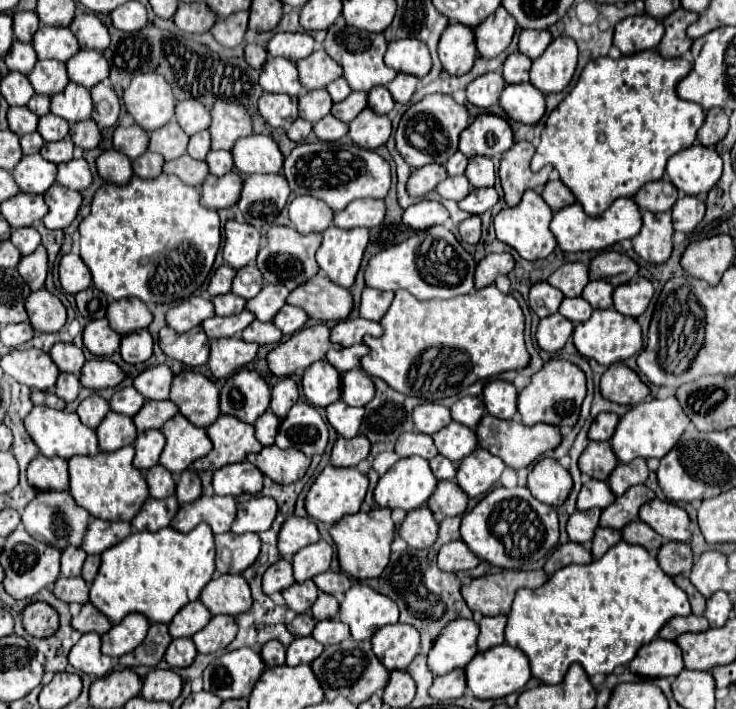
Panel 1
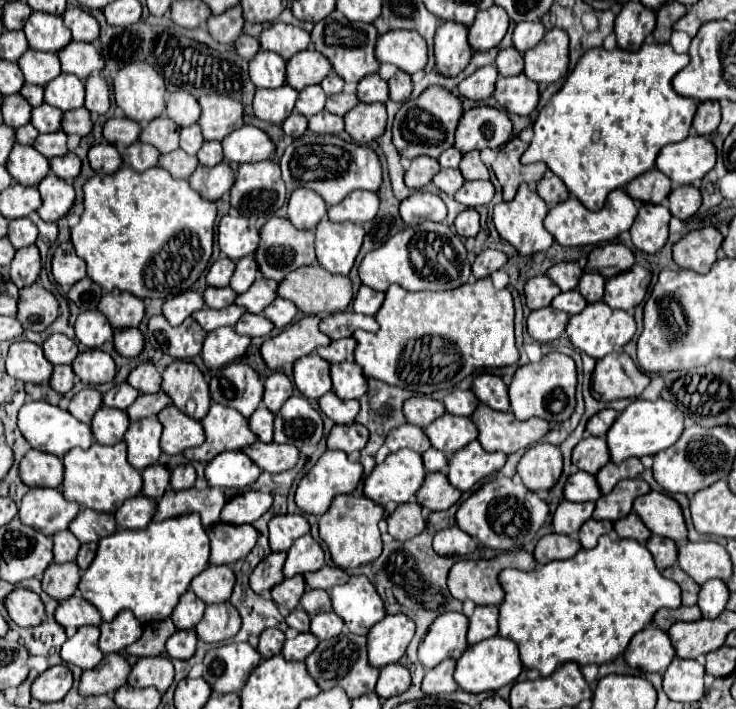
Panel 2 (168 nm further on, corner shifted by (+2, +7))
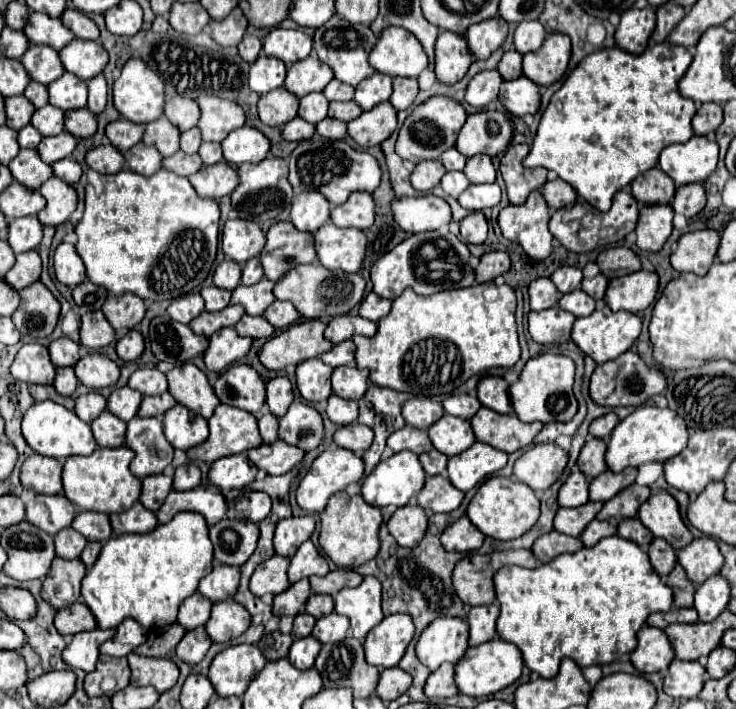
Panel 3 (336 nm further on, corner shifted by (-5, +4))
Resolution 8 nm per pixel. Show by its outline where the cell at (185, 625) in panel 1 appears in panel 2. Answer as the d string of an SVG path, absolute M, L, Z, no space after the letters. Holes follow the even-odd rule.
M186 591L182 597L180 597L180 603L176 605L174 613L172 613L172 621L176 623L178 629L194 629L202 615L204 615L204 601L196 597L194 591Z

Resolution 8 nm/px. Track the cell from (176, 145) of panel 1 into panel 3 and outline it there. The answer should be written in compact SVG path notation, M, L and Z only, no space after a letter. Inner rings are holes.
M161 116L145 126L143 144L155 146L167 158L179 150L179 130L165 116Z

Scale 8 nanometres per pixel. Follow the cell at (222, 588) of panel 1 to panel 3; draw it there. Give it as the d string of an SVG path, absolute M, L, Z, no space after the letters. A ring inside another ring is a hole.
M215 566L211 574L207 574L199 582L199 592L207 596L211 602L223 602L235 596L239 588L239 568L235 566Z

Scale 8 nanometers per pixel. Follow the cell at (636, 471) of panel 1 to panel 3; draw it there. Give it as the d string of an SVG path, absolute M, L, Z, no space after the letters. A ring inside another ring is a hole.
M627 468L625 472L603 472L597 478L591 480L591 500L599 500L599 502L607 502L609 498L613 498L619 490L623 490L625 486L631 486L635 482L637 476L637 468Z

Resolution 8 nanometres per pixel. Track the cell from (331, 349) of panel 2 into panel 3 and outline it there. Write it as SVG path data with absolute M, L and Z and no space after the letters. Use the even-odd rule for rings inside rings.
M345 340L341 344L335 344L329 352L321 354L321 360L333 368L353 364L355 362L355 344L353 340Z

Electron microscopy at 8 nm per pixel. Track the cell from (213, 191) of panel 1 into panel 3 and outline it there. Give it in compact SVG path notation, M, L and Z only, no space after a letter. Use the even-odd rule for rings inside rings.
M219 162L213 166L201 166L201 170L193 174L189 182L193 184L199 196L219 200L235 190L235 186L239 184L239 176L233 166L229 166L227 162Z

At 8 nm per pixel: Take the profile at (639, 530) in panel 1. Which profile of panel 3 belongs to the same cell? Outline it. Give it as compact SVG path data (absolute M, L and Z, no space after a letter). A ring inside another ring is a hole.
M625 518L625 520L621 520L617 534L619 534L621 538L625 538L625 540L631 540L631 542L639 544L641 548L647 548L647 546L651 544L651 540L653 540L651 530L647 530L647 528L639 522L639 518Z

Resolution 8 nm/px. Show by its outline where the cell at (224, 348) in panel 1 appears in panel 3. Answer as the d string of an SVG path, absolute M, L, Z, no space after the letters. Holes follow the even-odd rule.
M223 328L223 330L215 332L209 338L209 348L203 358L207 370L221 372L231 362L241 360L243 356L247 356L251 342L253 342L251 338L241 338L233 328Z

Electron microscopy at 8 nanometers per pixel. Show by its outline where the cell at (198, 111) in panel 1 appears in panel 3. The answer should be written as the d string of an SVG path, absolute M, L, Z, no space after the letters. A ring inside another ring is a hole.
M175 96L175 98L165 102L165 116L181 132L185 132L185 130L197 126L197 122L201 118L201 110L199 110L199 104L195 100Z

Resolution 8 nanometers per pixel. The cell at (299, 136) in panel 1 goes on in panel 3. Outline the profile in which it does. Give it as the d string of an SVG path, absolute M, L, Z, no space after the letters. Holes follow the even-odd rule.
M299 116L293 118L291 122L287 122L285 128L283 128L283 138L285 138L285 140L301 142L301 140L311 138L313 134L315 134L315 126L309 124L309 122L305 122L305 120L299 118Z

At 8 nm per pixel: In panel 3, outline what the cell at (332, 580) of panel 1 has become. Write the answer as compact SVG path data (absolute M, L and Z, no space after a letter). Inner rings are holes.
M335 570L335 572L329 572L327 576L311 576L309 578L311 582L311 590L315 594L329 594L329 596L335 596L341 588L345 586L359 586L363 582L363 576L359 576L357 572L353 570Z

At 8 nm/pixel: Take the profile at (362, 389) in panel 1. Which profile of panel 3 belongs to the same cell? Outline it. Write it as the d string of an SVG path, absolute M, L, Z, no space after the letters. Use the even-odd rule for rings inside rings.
M339 366L331 376L333 392L345 400L359 400L367 392L369 370L359 370L357 366Z

